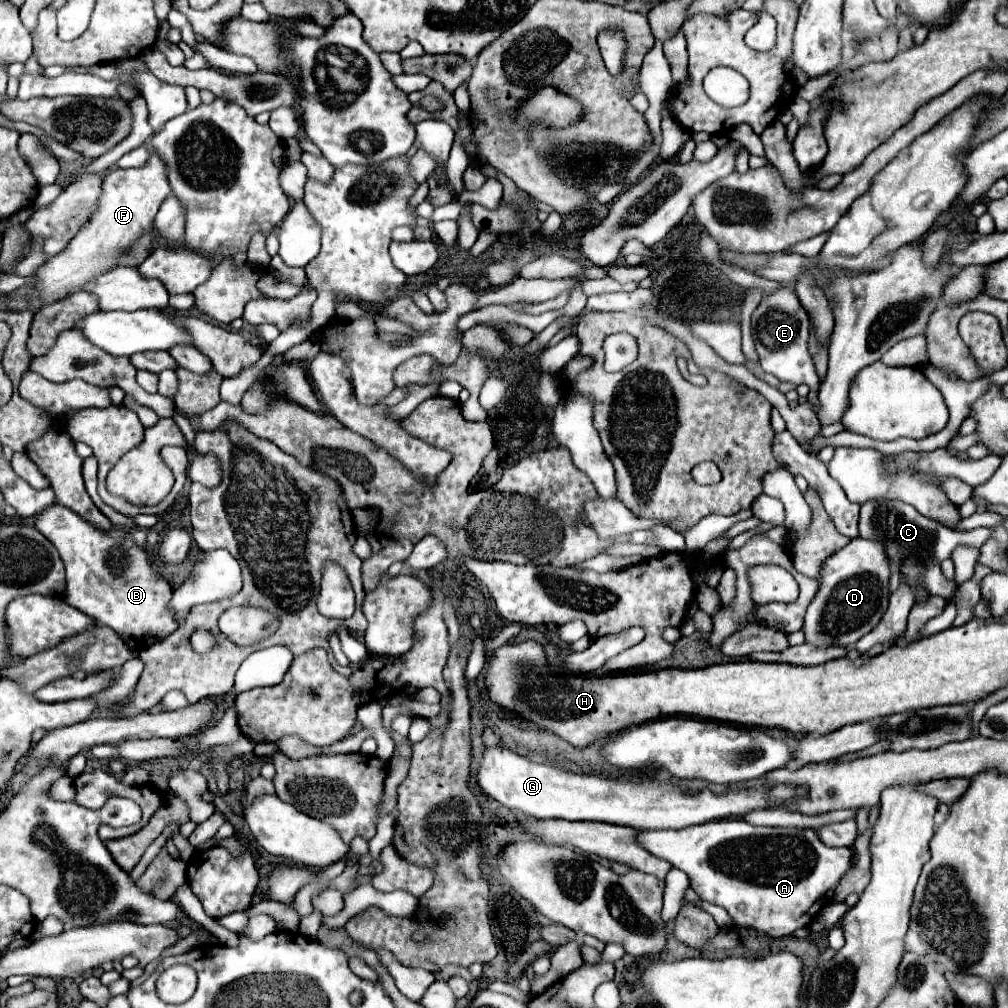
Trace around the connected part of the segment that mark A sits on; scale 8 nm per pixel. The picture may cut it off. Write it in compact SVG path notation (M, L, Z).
M712 820L712 822L704 822L704 824L696 824L696 826L688 826L688 828L682 828L682 830L644 830L640 832L640 844L652 852L654 856L658 858L664 858L668 860L674 868L686 872L690 876L690 882L692 882L692 890L706 902L710 904L718 904L722 908L728 910L728 914L734 918L734 924L736 926L744 926L744 928L754 928L754 930L760 930L764 934L770 934L772 938L780 938L780 936L790 936L794 930L798 928L806 928L808 922L814 922L814 918L818 916L820 908L824 906L824 900L826 904L832 902L834 898L834 888L838 884L838 880L852 868L852 858L854 858L854 850L852 848L830 848L826 846L820 838L818 838L818 832L816 830L810 830L810 828L762 828L762 826L752 826L748 824L746 820Z

